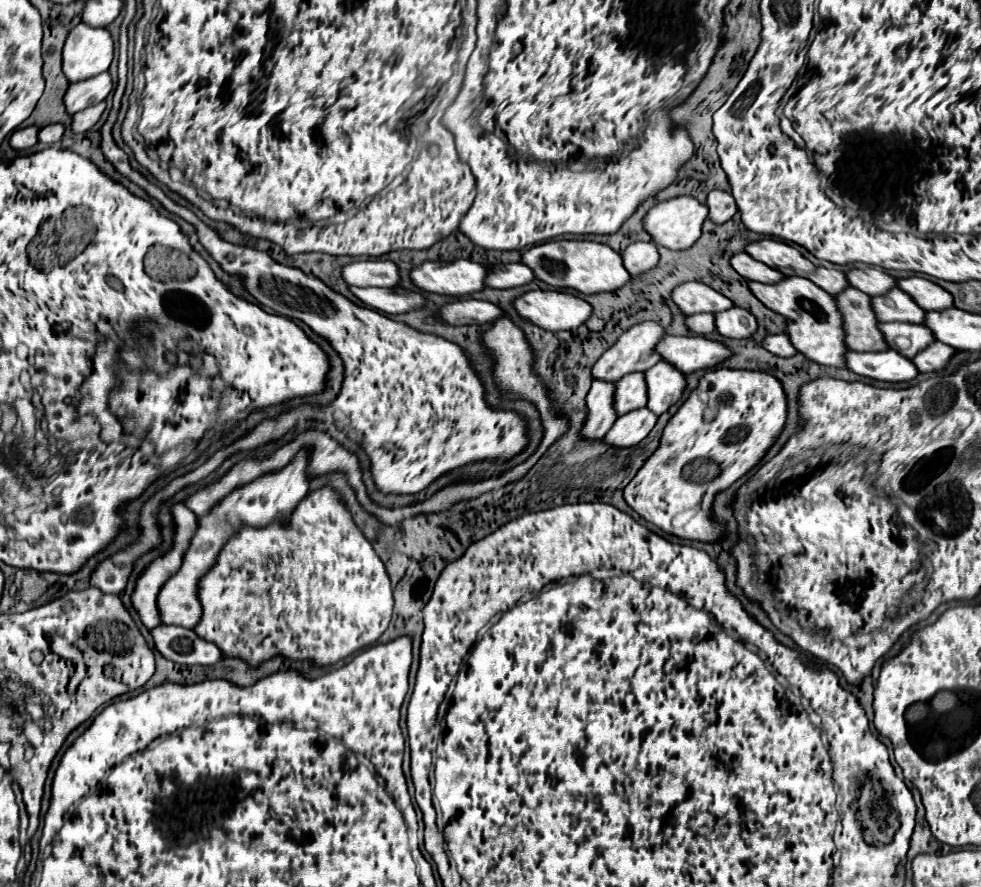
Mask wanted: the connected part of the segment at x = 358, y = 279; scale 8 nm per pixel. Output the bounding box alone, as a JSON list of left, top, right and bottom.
[342,259,400,287]

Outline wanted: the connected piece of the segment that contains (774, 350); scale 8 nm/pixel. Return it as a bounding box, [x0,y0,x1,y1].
[762,333,796,357]

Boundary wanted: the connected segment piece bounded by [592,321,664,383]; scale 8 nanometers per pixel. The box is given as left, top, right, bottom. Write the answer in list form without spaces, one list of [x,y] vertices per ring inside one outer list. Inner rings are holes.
[[[654,321],[634,325],[596,361],[592,377],[616,383],[628,373],[648,371],[660,361],[660,355],[652,351],[656,341],[660,341],[660,335],[664,335],[664,331]]]

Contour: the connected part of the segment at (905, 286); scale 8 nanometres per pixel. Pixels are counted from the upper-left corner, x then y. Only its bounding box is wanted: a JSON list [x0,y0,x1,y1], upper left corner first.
[896,277,954,311]

